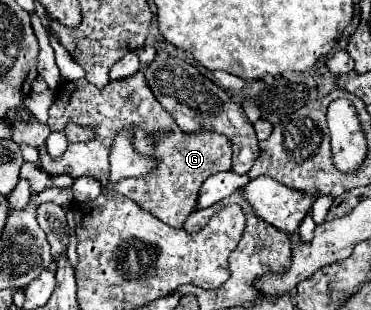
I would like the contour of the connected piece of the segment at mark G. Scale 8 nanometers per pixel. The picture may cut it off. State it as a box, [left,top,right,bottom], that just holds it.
[38,71,232,229]

